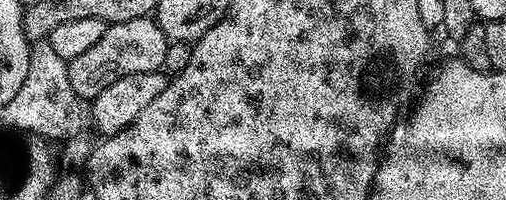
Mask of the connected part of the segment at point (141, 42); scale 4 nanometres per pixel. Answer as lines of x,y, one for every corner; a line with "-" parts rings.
153,17
108,24
103,37
99,37
91,49
87,49
80,57
68,60
71,86
82,100
92,101
99,93
103,93
103,89
107,89
107,85
119,81
119,77
162,70
170,42

